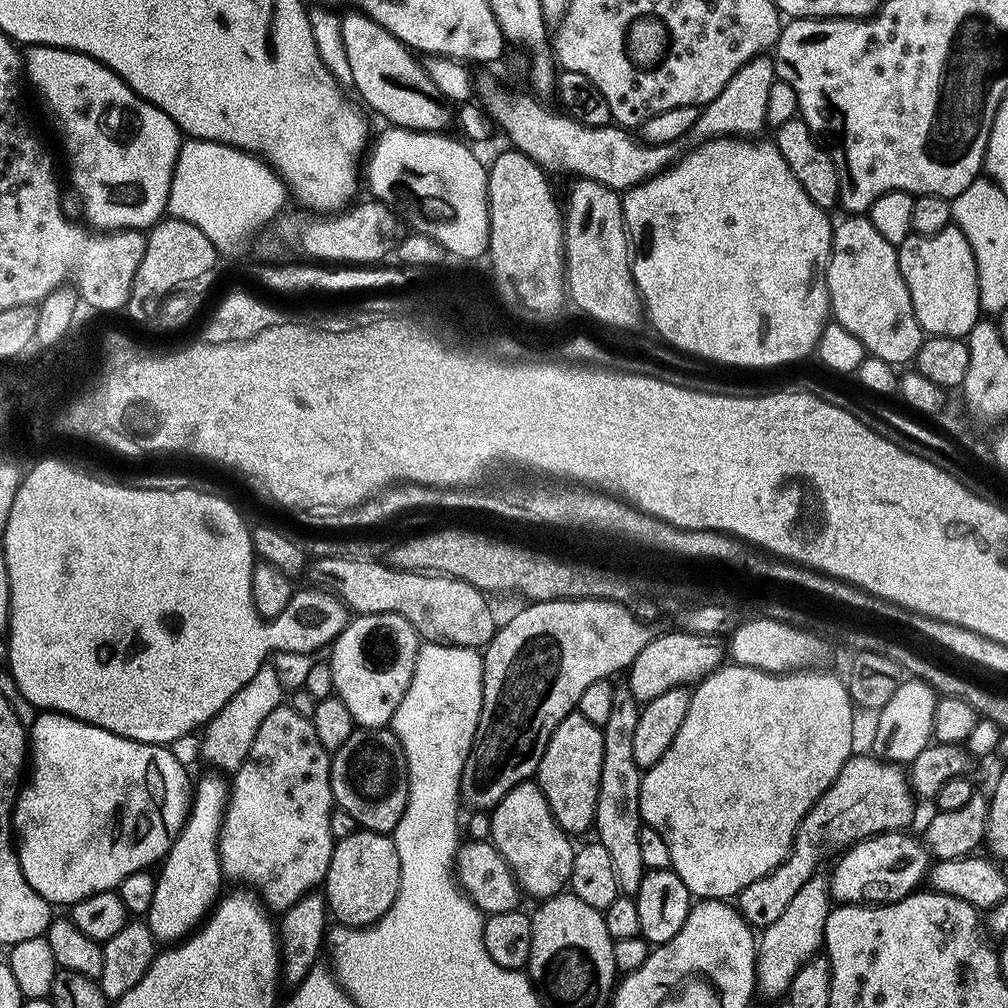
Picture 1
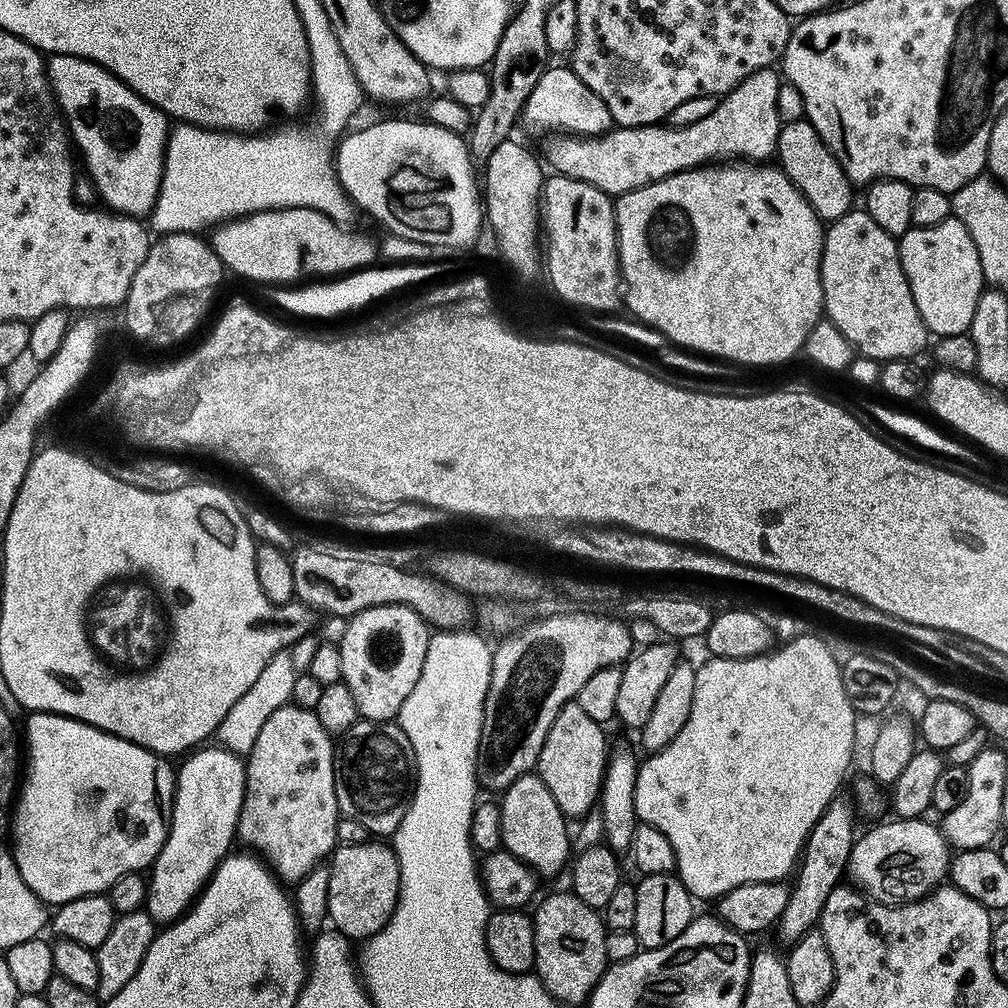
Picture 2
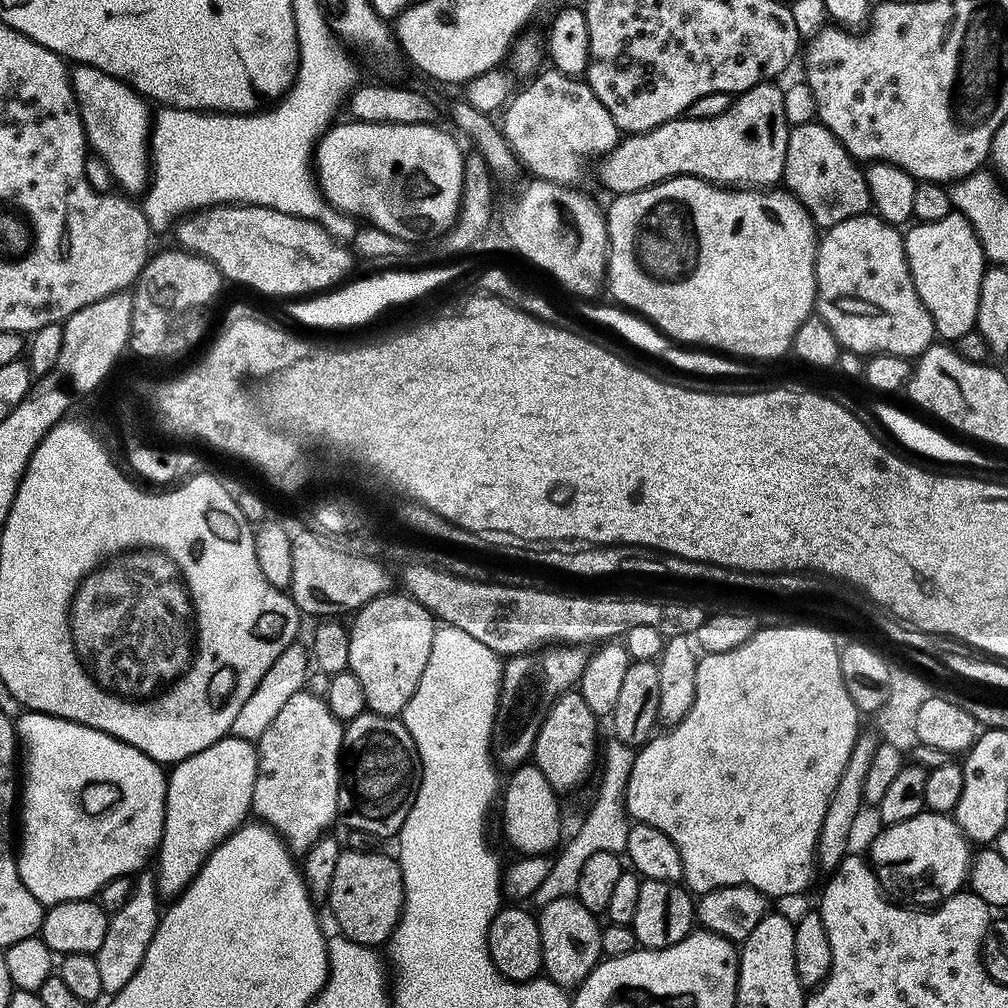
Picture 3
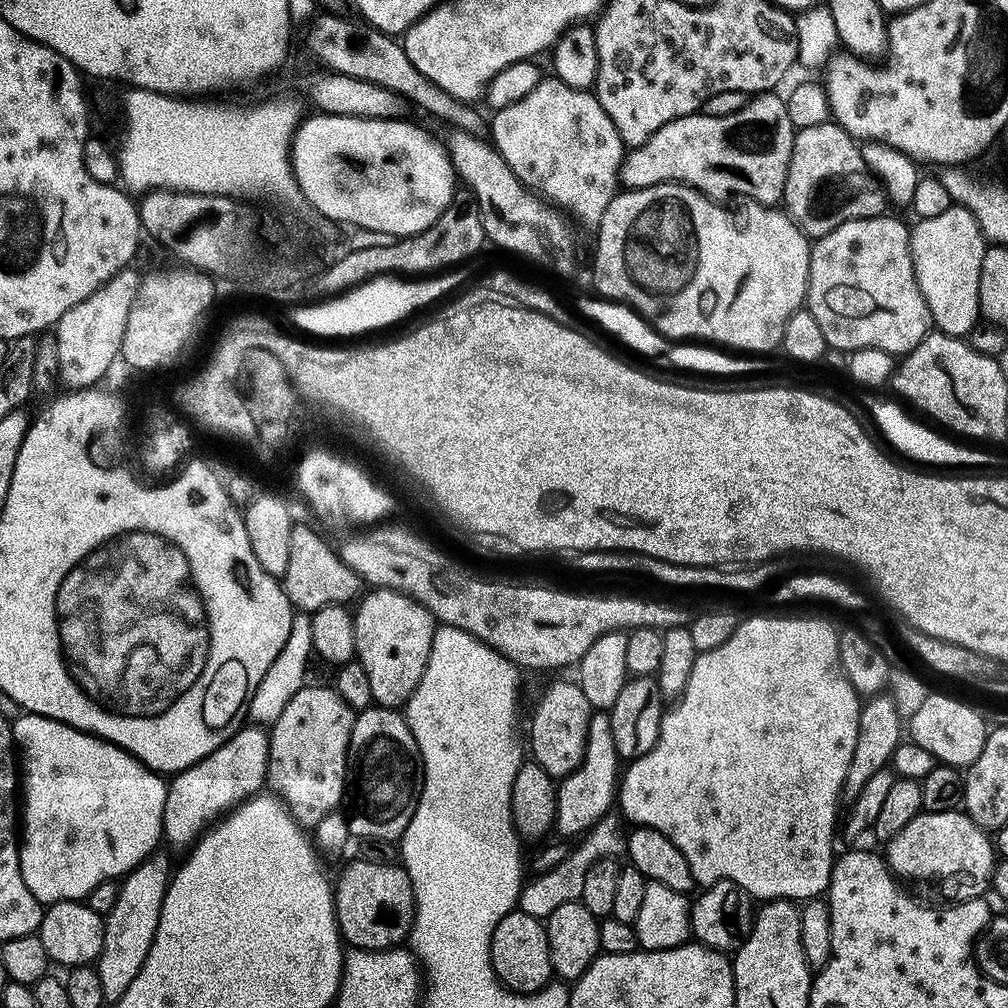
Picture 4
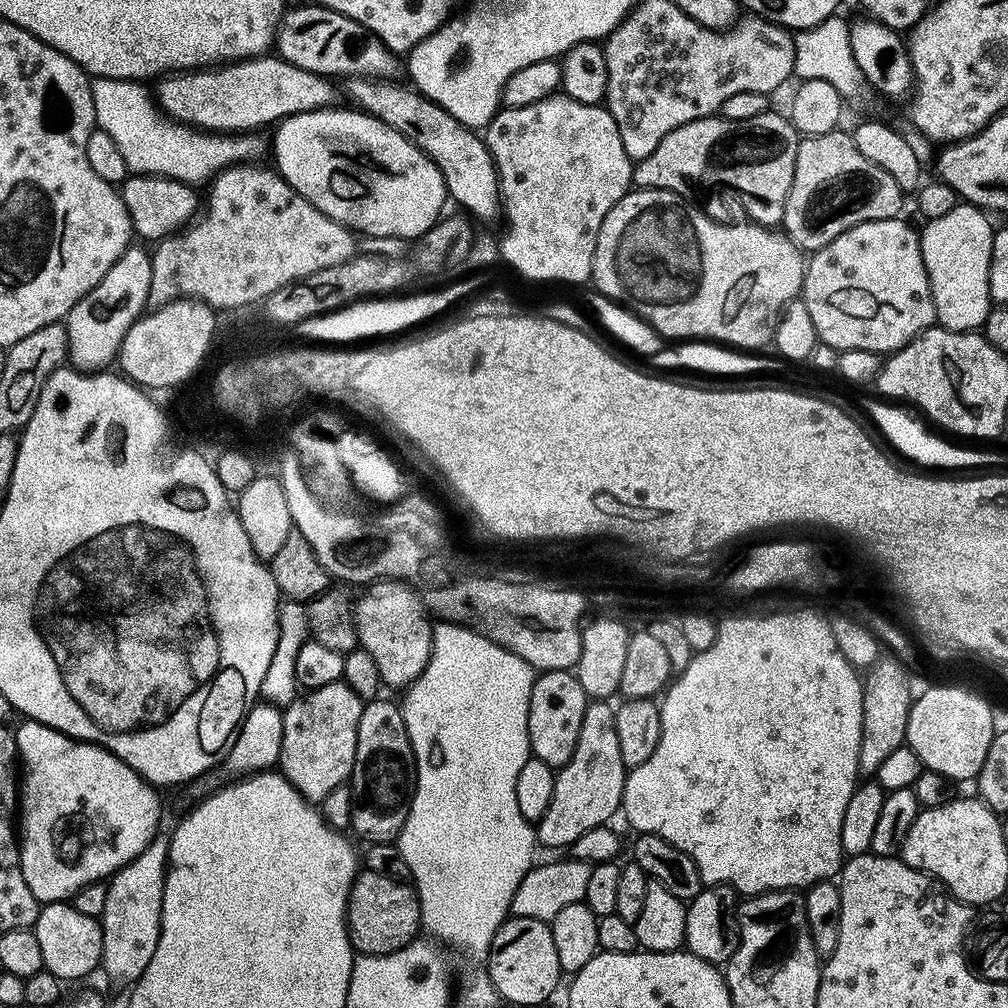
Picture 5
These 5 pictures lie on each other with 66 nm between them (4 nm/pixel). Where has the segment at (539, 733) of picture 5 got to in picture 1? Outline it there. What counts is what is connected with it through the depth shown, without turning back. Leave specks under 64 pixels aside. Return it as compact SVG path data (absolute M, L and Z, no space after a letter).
M574 710L566 718L562 718L562 722L558 722L542 754L535 779L554 814L557 826L569 834L584 832L587 828L589 831L596 823L603 749L604 733L601 725L590 722L590 718L586 718L579 710Z

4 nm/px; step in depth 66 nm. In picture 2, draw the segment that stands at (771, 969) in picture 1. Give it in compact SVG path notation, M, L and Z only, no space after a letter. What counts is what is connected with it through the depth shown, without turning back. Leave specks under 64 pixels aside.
M851 799L849 800L831 800L822 818L818 818L814 830L810 830L807 842L804 843L804 851L798 861L798 871L794 876L796 885L791 885L786 910L782 910L778 921L780 936L788 940L787 942L795 942L802 938L802 934L813 931L814 926L819 925L822 906L826 906L826 898L830 898L830 894L845 879L848 859L858 835L853 819L854 804Z

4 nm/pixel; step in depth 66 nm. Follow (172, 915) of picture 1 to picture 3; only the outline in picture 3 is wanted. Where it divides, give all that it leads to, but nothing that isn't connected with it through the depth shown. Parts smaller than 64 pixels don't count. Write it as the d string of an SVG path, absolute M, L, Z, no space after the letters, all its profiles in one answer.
M229 734L206 746L206 750L198 750L198 754L171 765L167 773L164 833L154 856L154 879L161 897L179 896L209 854L249 819L259 761L253 741Z

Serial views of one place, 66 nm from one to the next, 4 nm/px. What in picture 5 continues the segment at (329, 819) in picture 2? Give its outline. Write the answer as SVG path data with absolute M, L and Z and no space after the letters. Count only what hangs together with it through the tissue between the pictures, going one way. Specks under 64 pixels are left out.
M343 679L330 682L297 695L283 709L282 748L279 771L302 793L305 800L319 802L339 784L351 777L354 750L358 742L358 722L362 718L365 701L354 694Z

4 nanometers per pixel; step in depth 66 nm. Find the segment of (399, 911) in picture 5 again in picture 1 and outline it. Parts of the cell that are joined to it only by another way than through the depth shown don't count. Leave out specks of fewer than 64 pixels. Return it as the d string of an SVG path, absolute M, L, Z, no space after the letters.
M357 830L332 845L328 873L322 891L331 919L345 928L366 928L377 924L390 910L400 889L400 859L396 841L383 832Z

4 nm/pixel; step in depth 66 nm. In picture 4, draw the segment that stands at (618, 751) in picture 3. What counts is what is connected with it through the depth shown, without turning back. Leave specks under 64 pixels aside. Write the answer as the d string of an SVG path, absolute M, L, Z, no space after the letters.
M612 814L604 815L592 828L584 832L580 840L584 841L573 852L571 849L565 855L564 860L558 862L558 866L554 866L554 870L546 870L533 875L531 877L533 880L529 879L521 887L518 901L519 911L531 916L546 918L550 914L554 914L554 910L558 910L558 906L566 906L566 902L579 901L582 886L586 883L586 873L590 871L590 866L594 866L594 862L599 860L620 858L625 855L626 832L625 829L620 829L621 821L619 819L616 821L613 816Z

